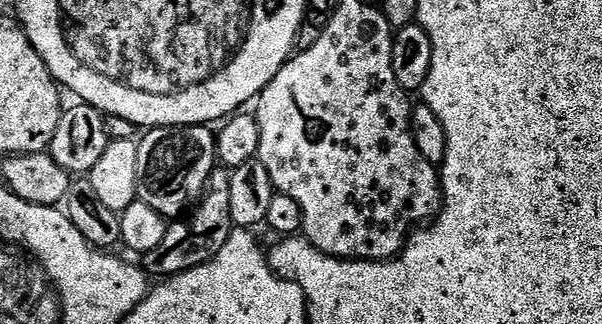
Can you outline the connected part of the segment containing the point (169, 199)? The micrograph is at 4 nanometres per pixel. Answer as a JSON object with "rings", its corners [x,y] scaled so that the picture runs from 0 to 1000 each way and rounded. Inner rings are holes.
{"rings":[[[314,383],[302,395],[249,395],[238,417],[226,448],[226,614],[243,623],[243,636],[256,636],[274,673],[304,670],[341,602],[352,528],[362,512],[359,407],[337,383]]]}

